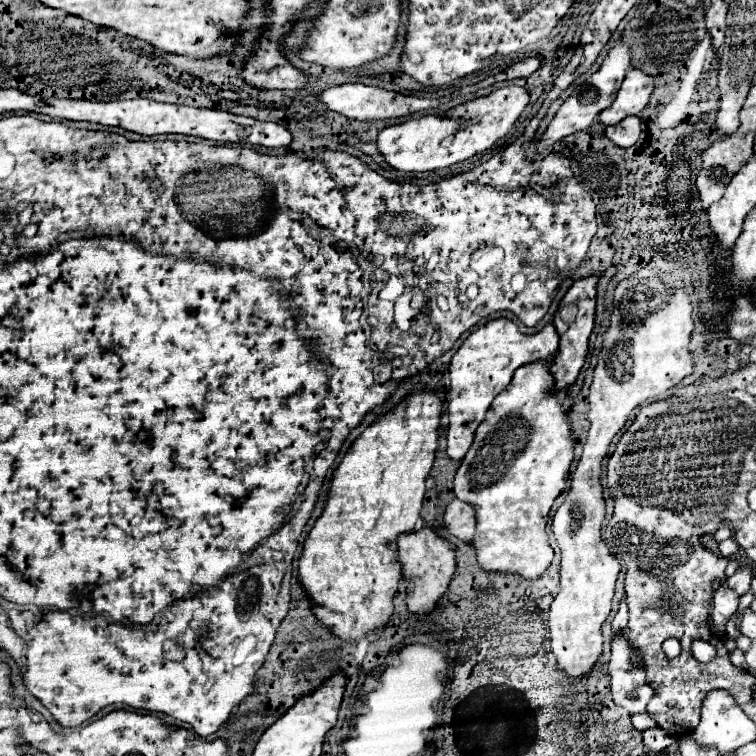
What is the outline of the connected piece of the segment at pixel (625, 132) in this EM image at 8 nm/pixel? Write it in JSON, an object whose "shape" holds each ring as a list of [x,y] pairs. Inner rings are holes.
{"shape":[[[628,116],[626,120],[622,120],[622,124],[608,126],[604,130],[606,138],[620,148],[630,148],[632,144],[636,144],[636,140],[640,138],[640,132],[642,132],[642,122],[636,116]]]}

